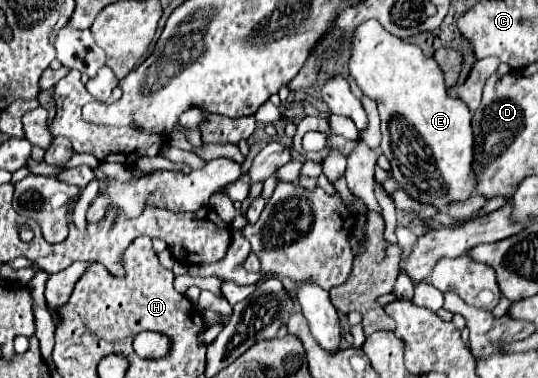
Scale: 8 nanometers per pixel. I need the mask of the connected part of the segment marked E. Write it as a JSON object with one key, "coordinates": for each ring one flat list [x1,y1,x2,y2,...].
{"coordinates":[[376,19,362,23,356,29,352,41,350,57,350,77,356,79,364,95,378,101,380,119,382,119,382,153,392,165,392,175,412,199,432,205,438,211,456,201,466,201,476,189,478,177,472,169,474,165,474,133,472,133,472,113,456,97,448,95,444,85,444,73,440,65,426,57,418,45,402,41,400,37,390,35,380,27]]}

